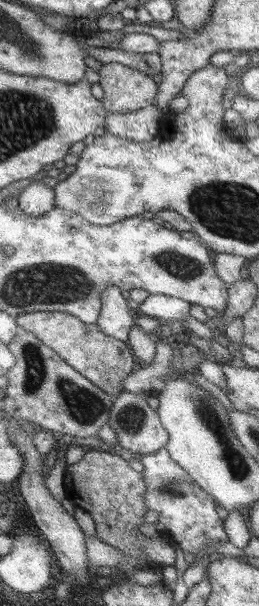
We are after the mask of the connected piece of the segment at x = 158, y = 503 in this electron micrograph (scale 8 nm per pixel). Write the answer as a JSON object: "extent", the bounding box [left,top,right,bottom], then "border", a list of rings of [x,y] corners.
{"extent":[141,448,228,555],"border":[[[166,448],[156,454],[144,456],[141,461],[144,467],[146,481],[146,503],[148,509],[158,513],[160,520],[166,526],[166,533],[179,545],[183,551],[198,555],[198,551],[212,542],[228,542],[228,534],[222,517],[218,515],[215,499],[202,487],[195,483],[192,477],[172,459]]]}

